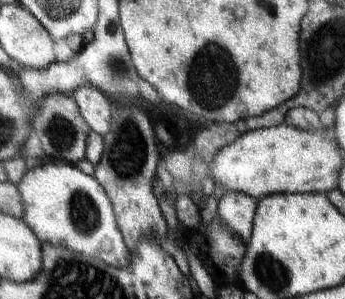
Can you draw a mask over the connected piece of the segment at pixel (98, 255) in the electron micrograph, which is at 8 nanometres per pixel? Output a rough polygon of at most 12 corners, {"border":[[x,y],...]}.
{"border":[[59,160],[16,186],[41,246],[123,269],[131,253],[93,176]]}

